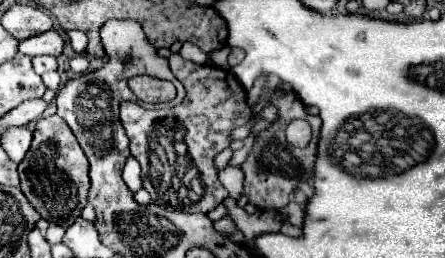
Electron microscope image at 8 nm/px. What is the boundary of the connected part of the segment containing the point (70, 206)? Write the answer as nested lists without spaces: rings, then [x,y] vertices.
[[[58,114],[38,120],[34,128],[32,146],[24,160],[18,164],[18,174],[24,196],[48,222],[70,226],[80,216],[80,210],[86,206],[86,196],[90,188],[88,160],[76,136]]]

